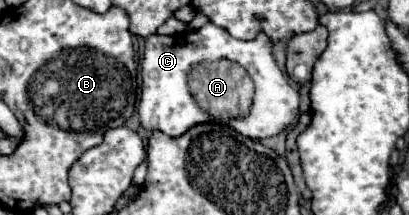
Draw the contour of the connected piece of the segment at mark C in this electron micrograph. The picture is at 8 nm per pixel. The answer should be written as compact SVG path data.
M207 22L199 30L185 30L183 34L175 34L175 36L153 34L147 38L143 64L141 64L141 76L143 76L141 102L137 108L141 126L147 130L165 132L167 136L175 136L175 138L185 134L185 130L197 126L199 116L201 118L205 116L199 110L195 98L189 94L187 72L193 64L199 64L203 60L217 60L217 58L229 58L241 64L249 72L251 80L255 82L255 98L253 98L251 112L247 118L231 120L233 130L237 130L239 134L251 140L263 140L269 136L277 136L299 116L299 92L291 88L287 76L277 66L273 58L271 38L261 32L253 40L237 40L225 28Z

